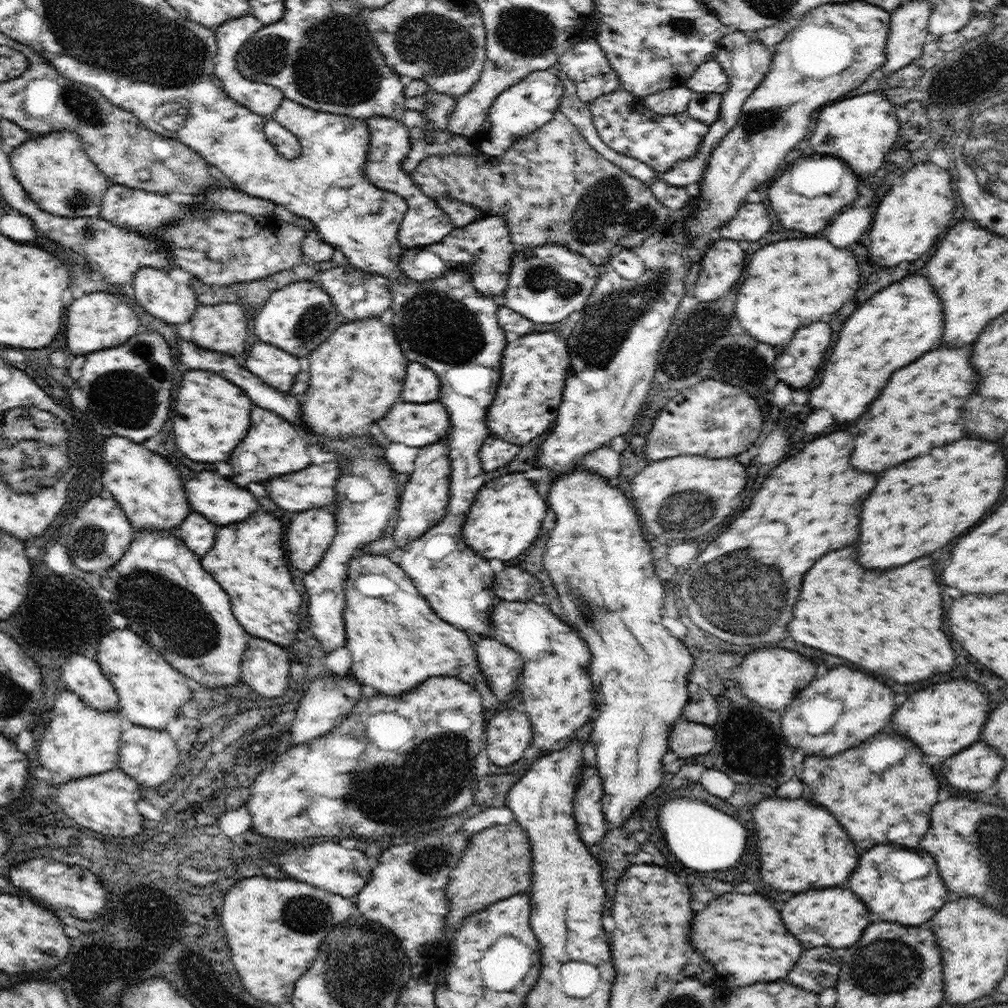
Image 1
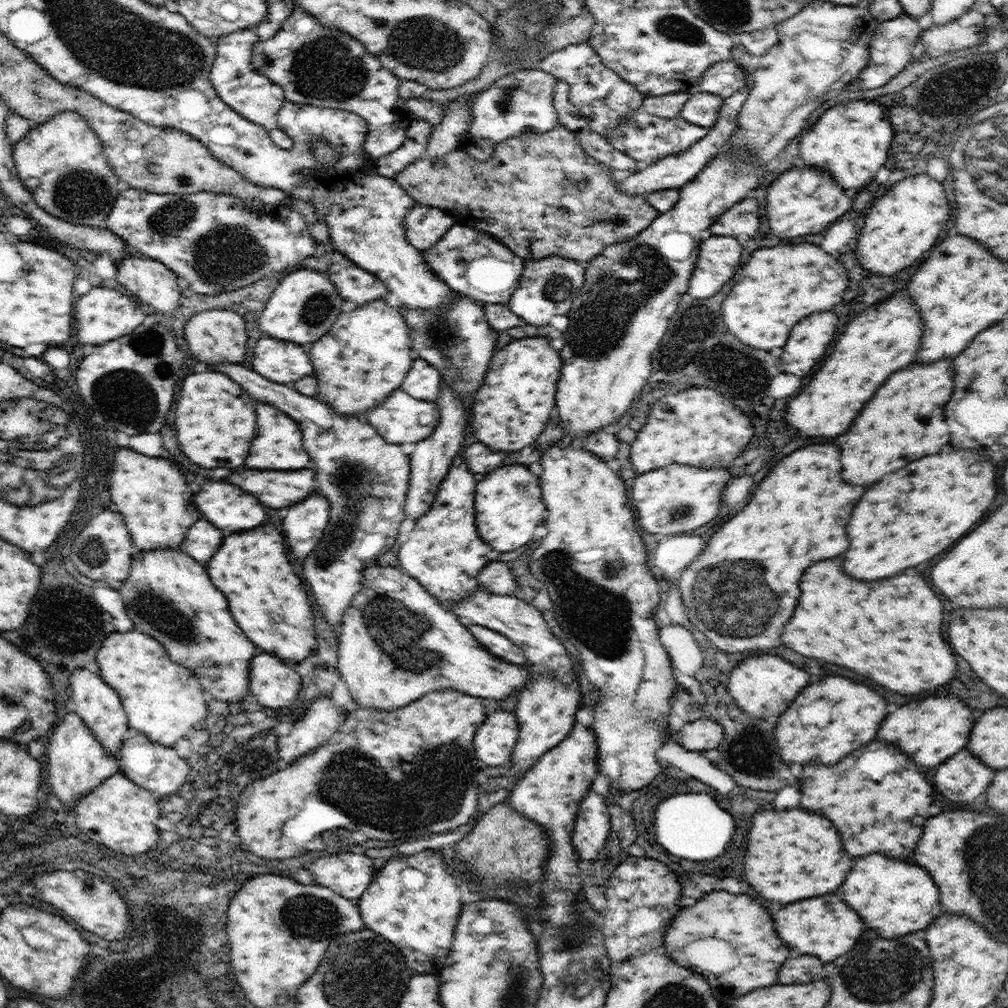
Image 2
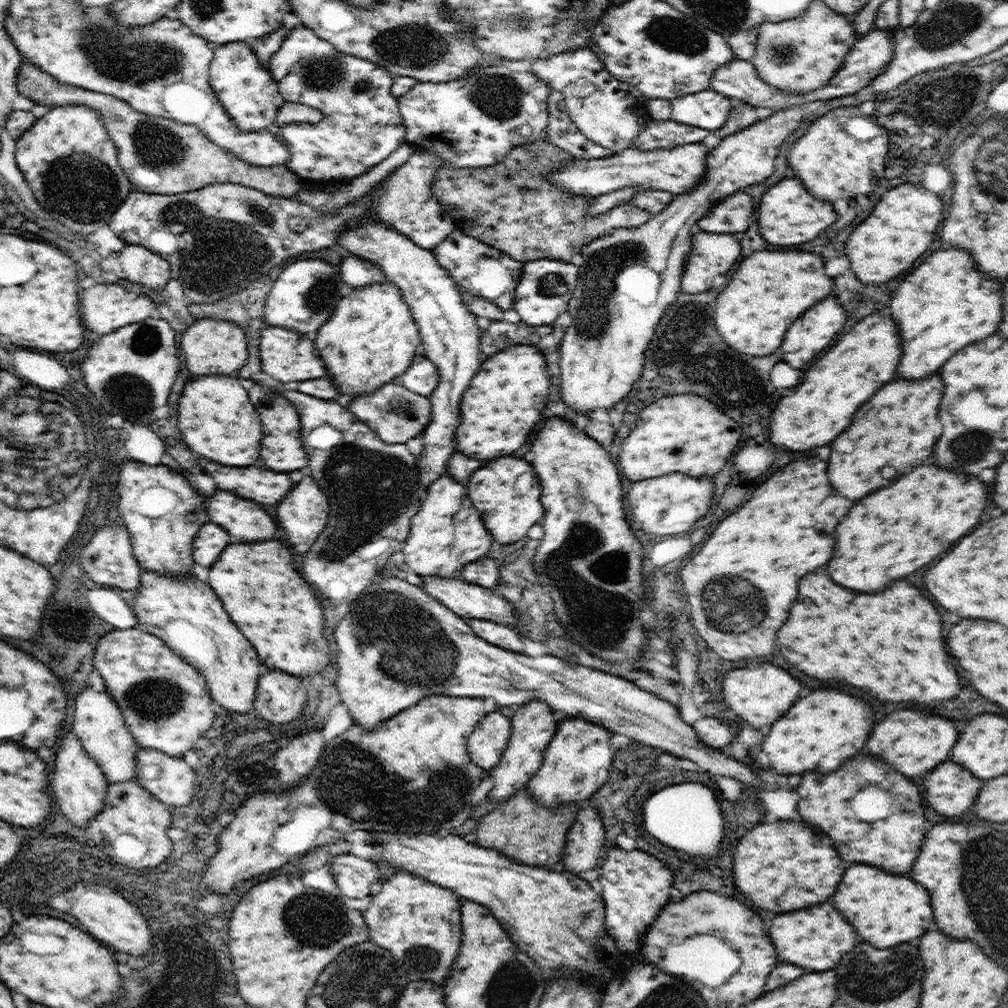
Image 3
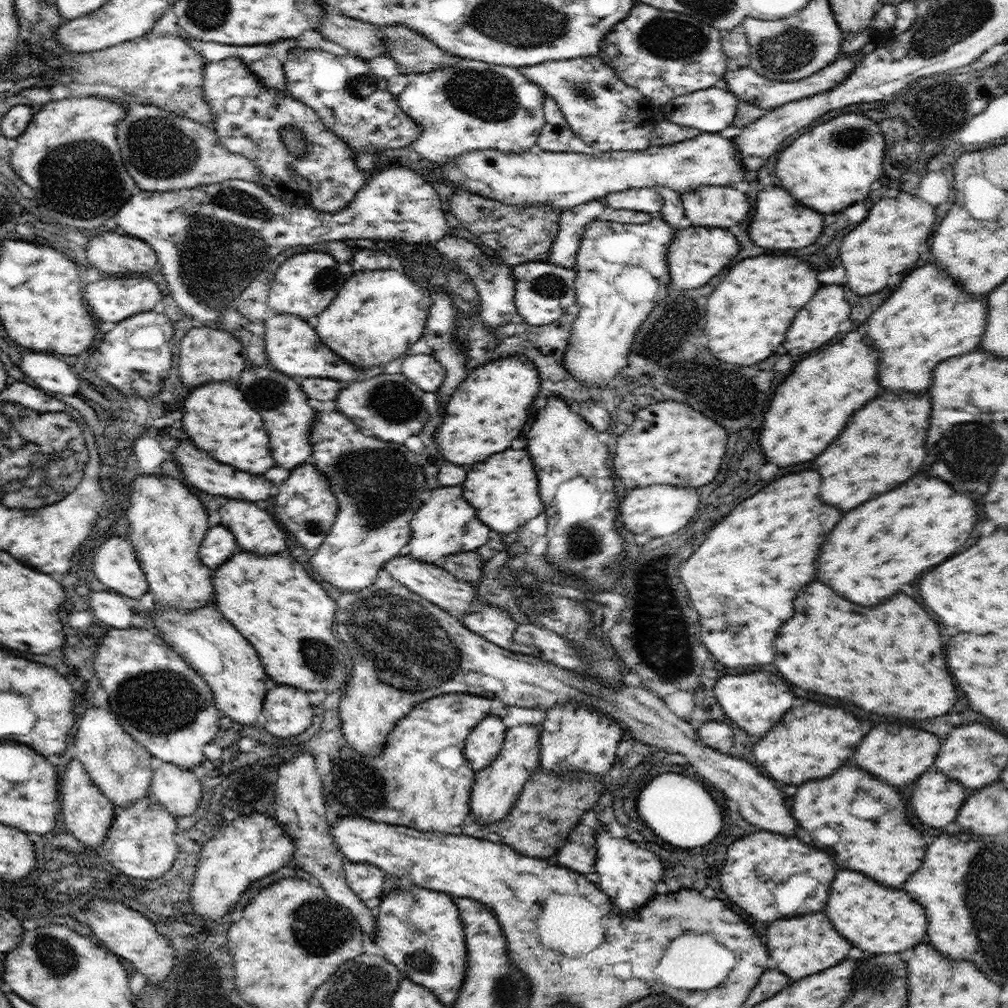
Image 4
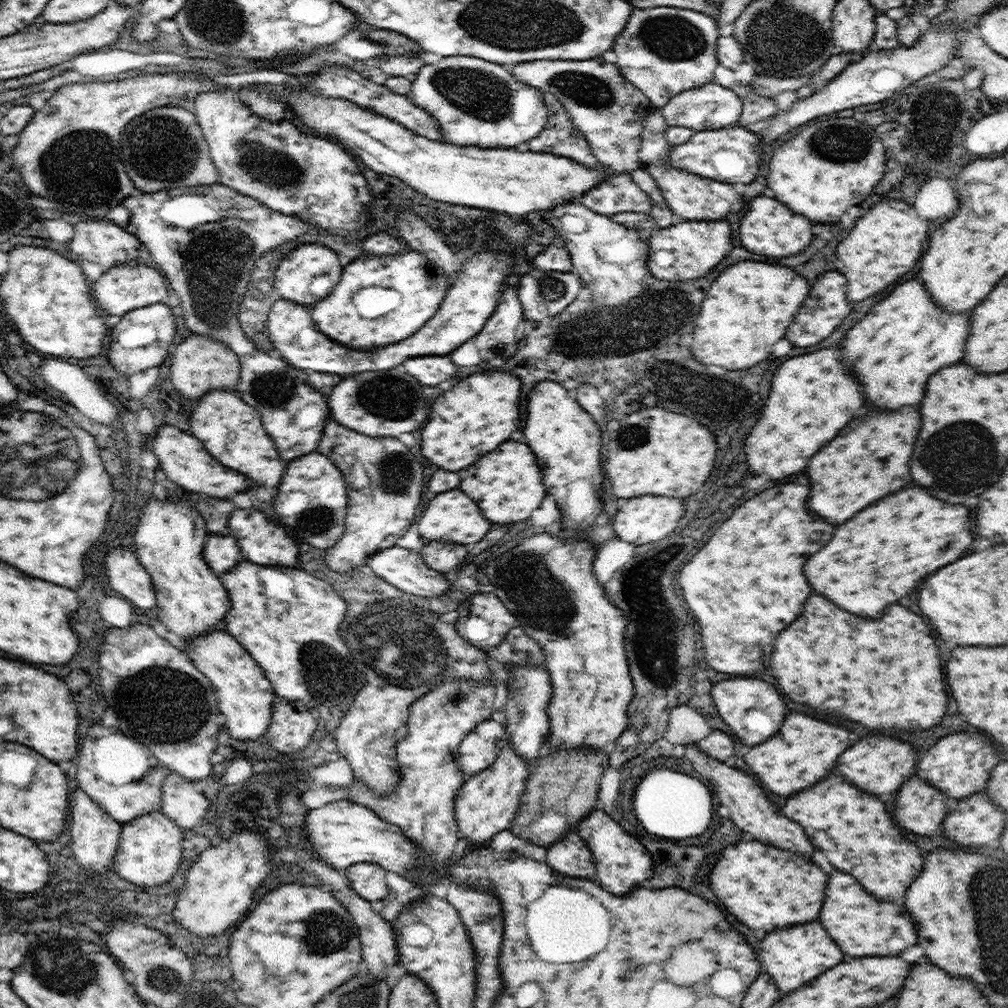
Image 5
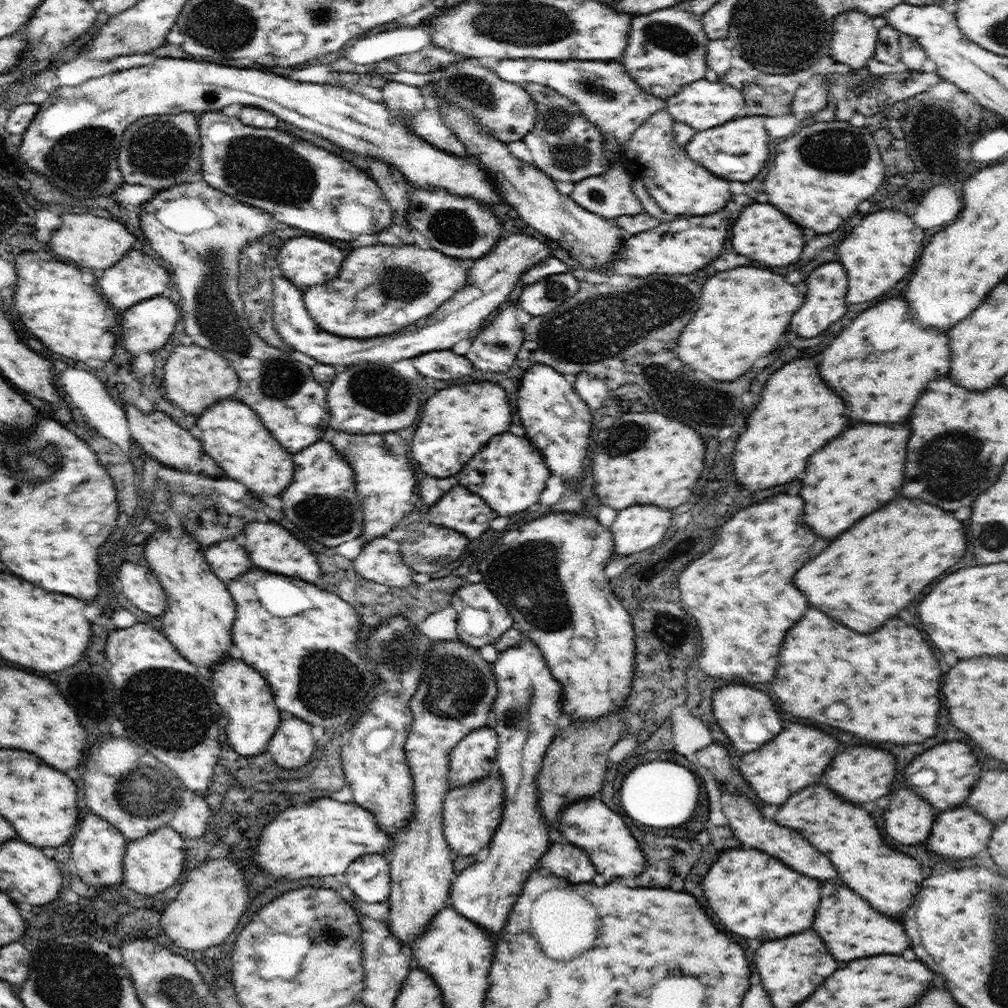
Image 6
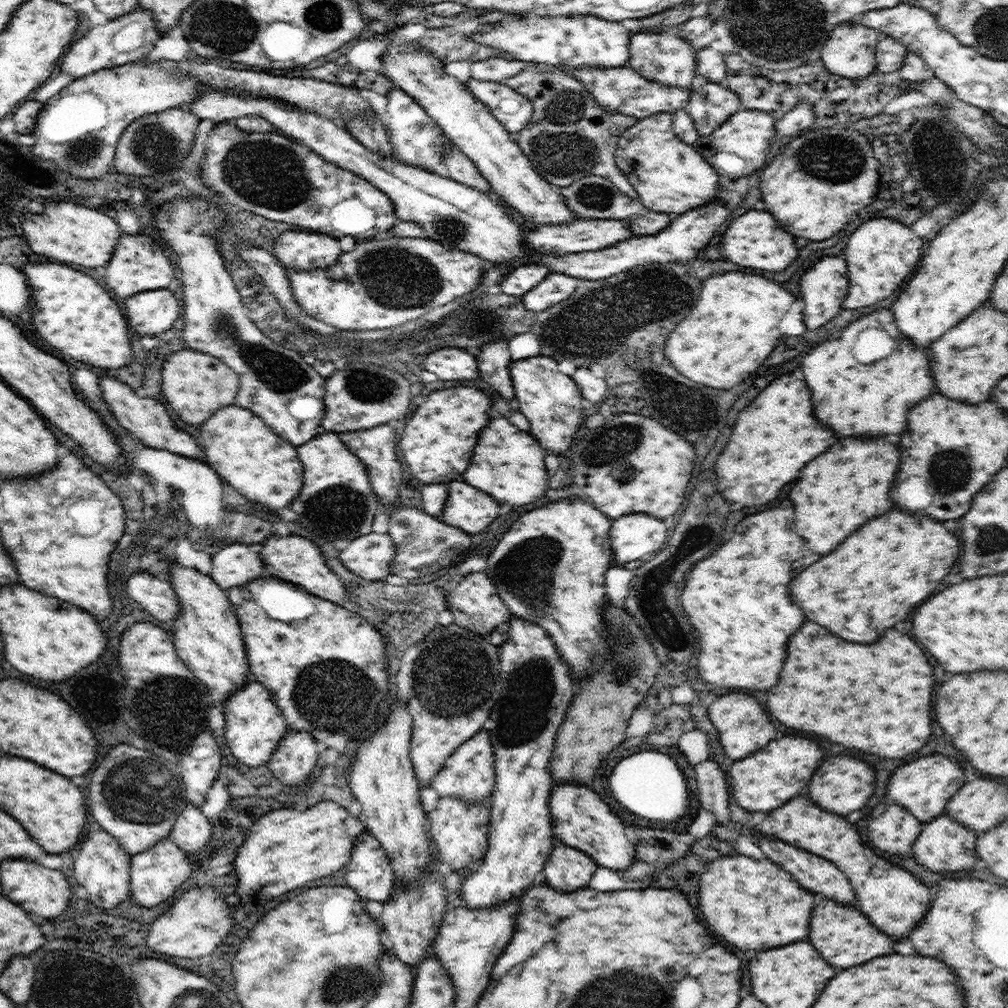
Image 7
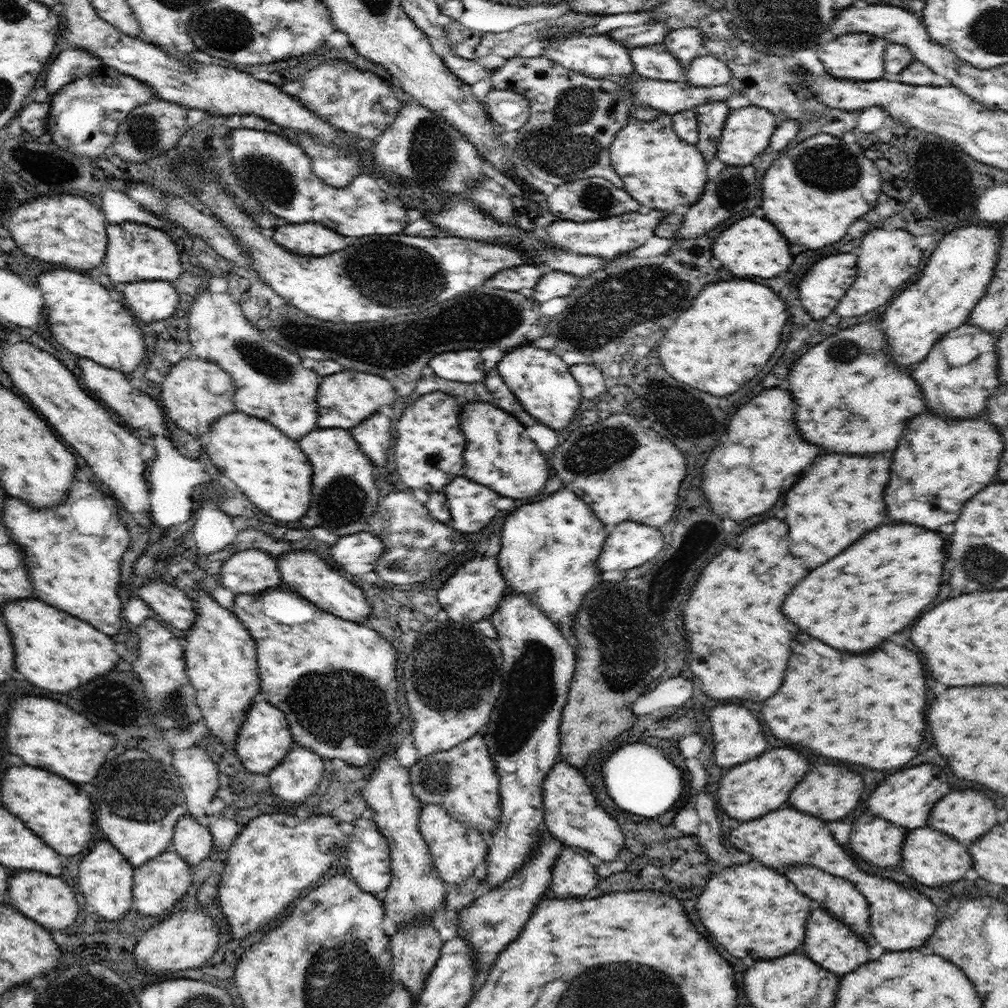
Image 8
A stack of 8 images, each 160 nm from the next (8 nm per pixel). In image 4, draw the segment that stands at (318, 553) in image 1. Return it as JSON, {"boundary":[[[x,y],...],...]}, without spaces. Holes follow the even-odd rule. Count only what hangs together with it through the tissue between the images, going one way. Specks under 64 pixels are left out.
{"boundary":[[[312,462],[294,468],[276,496],[276,520],[284,524],[284,532],[288,532],[288,536],[297,540],[298,544],[306,549],[308,556],[316,554],[338,516],[338,501],[332,492],[330,481],[314,464]]]}

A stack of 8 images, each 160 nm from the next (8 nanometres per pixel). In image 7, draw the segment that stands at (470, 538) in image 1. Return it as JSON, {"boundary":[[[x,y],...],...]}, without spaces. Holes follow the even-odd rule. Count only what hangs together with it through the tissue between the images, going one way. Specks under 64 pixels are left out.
{"boundary":[[[492,418],[484,434],[480,434],[478,446],[474,448],[472,462],[464,472],[464,482],[474,488],[488,492],[496,502],[510,506],[524,506],[544,496],[548,488],[548,472],[544,466],[544,450],[538,440],[528,432],[518,430],[506,418]]]}

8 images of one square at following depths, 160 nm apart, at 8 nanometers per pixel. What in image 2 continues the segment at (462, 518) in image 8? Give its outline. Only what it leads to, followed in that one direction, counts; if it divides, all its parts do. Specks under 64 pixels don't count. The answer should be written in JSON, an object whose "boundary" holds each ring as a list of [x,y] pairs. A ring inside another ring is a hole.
{"boundary":[[[465,450],[454,457],[448,474],[438,489],[432,508],[415,520],[407,542],[399,551],[399,567],[442,604],[460,602],[479,587],[476,577],[489,563],[490,545],[481,540],[476,527],[474,488],[478,477],[469,469]]]}

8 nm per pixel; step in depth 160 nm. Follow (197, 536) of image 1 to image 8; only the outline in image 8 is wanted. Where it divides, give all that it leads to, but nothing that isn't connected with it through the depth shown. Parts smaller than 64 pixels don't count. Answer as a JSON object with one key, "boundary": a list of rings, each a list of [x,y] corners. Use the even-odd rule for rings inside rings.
{"boundary":[[[242,550],[221,566],[220,580],[235,595],[259,593],[283,583],[278,565],[278,559],[262,550]]]}

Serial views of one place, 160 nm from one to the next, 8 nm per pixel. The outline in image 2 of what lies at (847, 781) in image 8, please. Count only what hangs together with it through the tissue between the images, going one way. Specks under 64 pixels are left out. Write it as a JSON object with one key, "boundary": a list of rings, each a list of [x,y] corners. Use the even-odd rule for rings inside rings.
{"boundary":[[[948,694],[948,698],[944,696],[944,698],[924,698],[908,702],[896,712],[888,714],[878,732],[878,738],[896,744],[920,766],[938,766],[968,744],[970,730],[972,730],[970,708],[958,696]]]}

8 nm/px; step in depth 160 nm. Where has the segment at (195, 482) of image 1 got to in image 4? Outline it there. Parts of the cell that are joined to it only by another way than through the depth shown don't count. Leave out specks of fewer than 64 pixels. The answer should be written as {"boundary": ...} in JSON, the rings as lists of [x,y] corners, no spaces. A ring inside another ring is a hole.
{"boundary":[[[228,500],[220,506],[220,524],[228,528],[242,550],[264,554],[278,554],[286,548],[286,534],[270,514],[252,502]]]}

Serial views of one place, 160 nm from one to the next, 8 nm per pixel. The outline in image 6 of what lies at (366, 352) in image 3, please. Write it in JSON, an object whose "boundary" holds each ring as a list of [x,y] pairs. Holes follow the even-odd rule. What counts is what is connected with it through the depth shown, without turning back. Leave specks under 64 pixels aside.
{"boundary":[[[374,244],[355,248],[345,257],[339,275],[326,284],[308,286],[303,290],[303,299],[316,324],[330,334],[346,336],[346,338],[372,338],[392,334],[401,328],[414,324],[419,319],[431,315],[442,303],[452,298],[460,290],[468,278],[468,263],[455,259],[436,249],[422,249],[418,245],[403,244],[388,246]]]}

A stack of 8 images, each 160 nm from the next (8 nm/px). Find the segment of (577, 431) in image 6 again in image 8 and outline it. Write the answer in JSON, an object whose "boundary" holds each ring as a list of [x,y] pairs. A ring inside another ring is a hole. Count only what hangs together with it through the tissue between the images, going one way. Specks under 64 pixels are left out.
{"boundary":[[[524,342],[512,348],[510,354],[501,358],[497,366],[502,380],[510,387],[526,412],[539,423],[559,432],[566,428],[579,412],[580,399],[583,397],[581,386],[572,376],[570,366],[557,354],[534,348],[529,342]]]}

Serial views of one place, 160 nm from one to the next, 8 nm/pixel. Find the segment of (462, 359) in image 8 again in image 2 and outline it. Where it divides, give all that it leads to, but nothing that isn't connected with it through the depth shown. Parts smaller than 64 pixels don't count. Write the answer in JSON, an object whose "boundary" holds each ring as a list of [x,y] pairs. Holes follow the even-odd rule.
{"boundary":[[[415,357],[401,389],[412,398],[432,402],[439,398],[443,385],[440,372],[426,360]]]}

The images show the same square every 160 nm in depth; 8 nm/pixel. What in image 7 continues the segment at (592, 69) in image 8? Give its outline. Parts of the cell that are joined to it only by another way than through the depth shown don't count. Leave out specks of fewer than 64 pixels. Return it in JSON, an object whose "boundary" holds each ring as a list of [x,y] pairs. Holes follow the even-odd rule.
{"boundary":[[[537,12],[522,13],[524,17],[504,17],[495,23],[485,24],[479,31],[472,32],[472,39],[482,46],[492,47],[502,54],[510,54],[515,60],[528,64],[546,64],[554,67],[572,68],[618,68],[629,67],[632,32],[620,21],[609,21],[594,15],[540,16]]]}

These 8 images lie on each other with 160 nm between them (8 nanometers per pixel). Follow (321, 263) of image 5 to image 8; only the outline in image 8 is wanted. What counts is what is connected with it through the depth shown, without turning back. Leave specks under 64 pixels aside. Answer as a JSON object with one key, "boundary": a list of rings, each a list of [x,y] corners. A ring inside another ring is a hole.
{"boundary":[[[319,222],[290,223],[279,226],[273,239],[288,252],[300,256],[324,256],[346,248],[344,237]]]}

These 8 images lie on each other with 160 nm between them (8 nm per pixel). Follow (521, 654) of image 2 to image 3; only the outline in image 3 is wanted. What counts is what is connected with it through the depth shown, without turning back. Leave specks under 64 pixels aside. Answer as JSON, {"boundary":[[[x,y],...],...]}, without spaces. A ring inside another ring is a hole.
{"boundary":[[[468,618],[468,626],[478,635],[480,638],[487,640],[490,644],[495,644],[500,648],[505,648],[512,652],[522,653],[522,641],[520,641],[520,635],[518,631],[512,628],[508,628],[503,624],[498,624],[493,620],[480,620],[476,618]]]}

